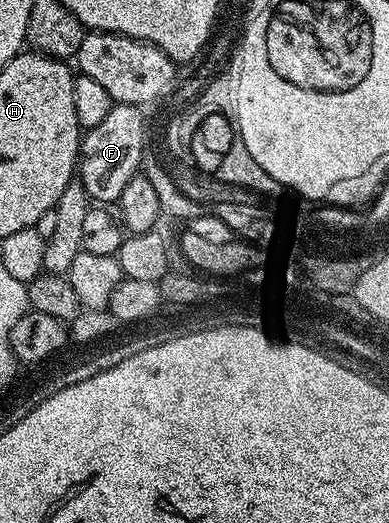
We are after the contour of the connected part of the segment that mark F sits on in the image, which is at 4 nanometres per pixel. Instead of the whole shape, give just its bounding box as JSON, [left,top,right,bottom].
[79,104,147,203]

